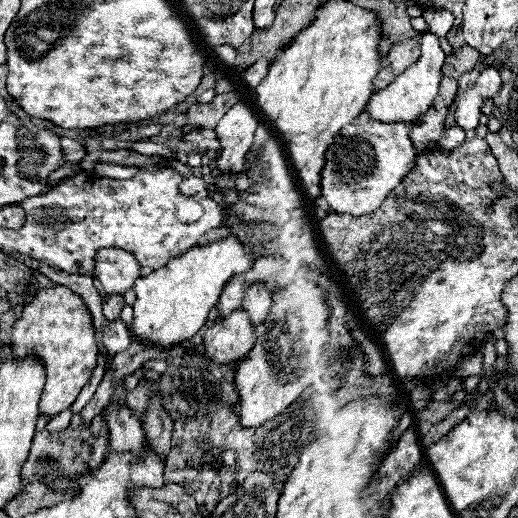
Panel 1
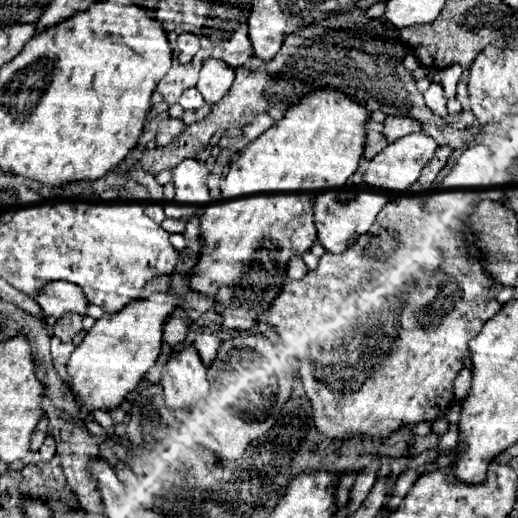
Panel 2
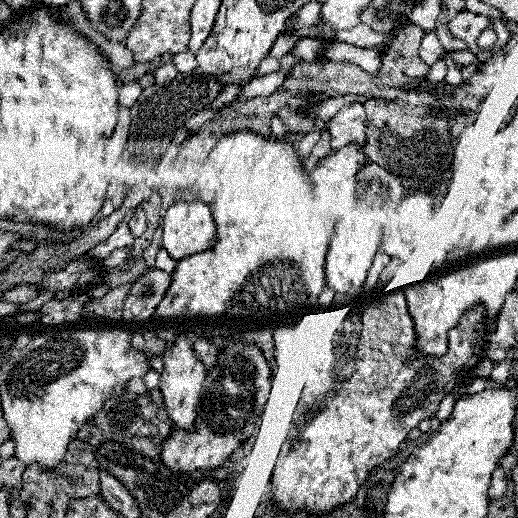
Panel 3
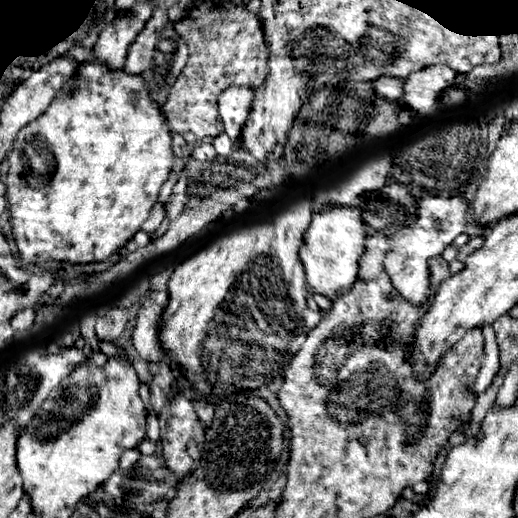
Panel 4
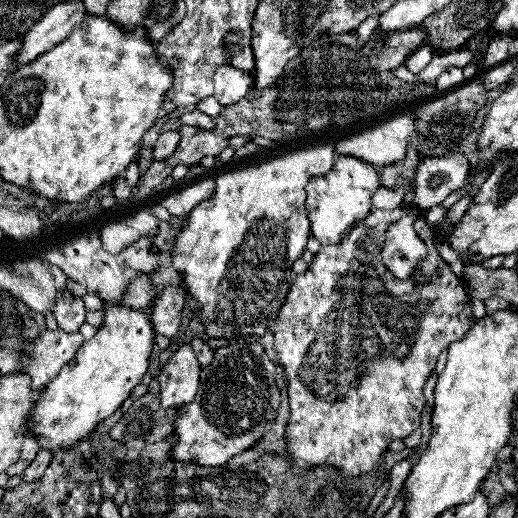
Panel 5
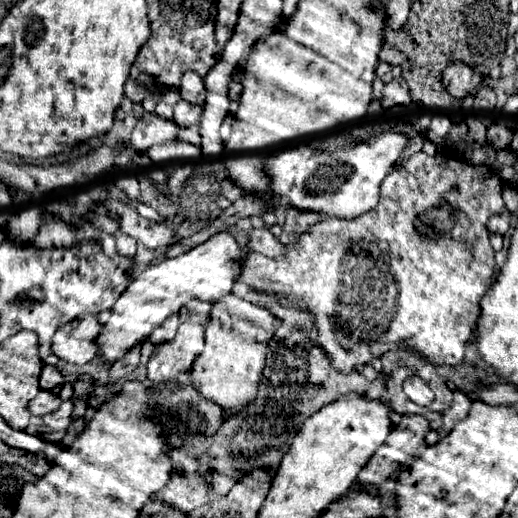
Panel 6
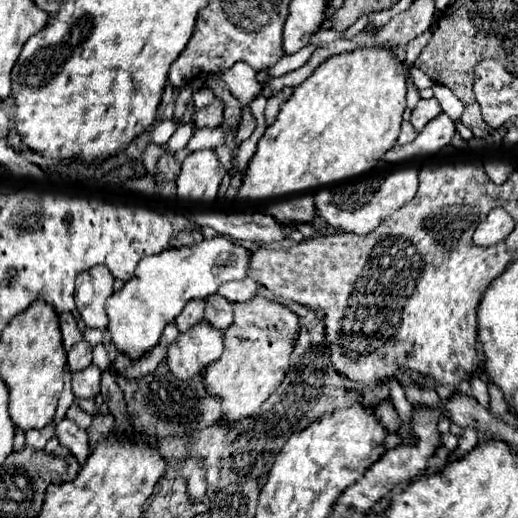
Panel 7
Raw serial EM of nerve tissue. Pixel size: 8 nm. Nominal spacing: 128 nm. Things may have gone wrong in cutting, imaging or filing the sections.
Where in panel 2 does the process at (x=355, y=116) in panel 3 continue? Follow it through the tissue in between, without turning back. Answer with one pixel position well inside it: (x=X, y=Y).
(x=396, y=127)

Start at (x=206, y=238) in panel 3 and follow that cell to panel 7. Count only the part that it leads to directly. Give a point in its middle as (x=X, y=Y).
(x=200, y=178)

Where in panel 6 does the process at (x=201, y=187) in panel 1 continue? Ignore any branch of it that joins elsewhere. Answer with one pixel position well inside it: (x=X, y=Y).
(x=126, y=246)

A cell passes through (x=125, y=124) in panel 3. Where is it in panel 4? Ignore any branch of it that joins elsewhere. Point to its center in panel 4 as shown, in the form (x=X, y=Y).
(x=151, y=226)

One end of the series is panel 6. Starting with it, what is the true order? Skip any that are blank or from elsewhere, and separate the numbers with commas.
6, 7, 1, 2, 5, 4, 3

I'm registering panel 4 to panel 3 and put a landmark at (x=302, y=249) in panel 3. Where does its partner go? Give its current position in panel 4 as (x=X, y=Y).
(x=278, y=261)

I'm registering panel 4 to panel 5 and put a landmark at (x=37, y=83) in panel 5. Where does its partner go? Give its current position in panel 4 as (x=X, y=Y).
(x=53, y=124)

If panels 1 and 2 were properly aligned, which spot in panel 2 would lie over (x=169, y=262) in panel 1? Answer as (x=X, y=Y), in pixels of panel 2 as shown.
(x=127, y=294)

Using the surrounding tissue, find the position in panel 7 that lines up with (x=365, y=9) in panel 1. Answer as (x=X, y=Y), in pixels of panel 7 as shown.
(x=387, y=75)

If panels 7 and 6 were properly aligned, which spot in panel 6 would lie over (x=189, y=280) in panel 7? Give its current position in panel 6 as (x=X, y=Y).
(x=166, y=303)

